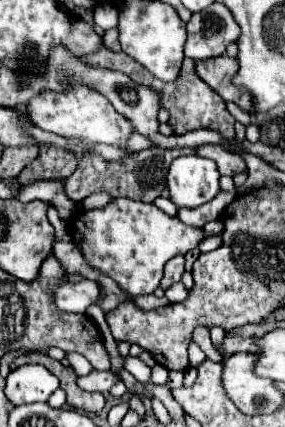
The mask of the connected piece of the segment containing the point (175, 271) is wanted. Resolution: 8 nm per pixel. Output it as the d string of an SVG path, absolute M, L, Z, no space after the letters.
M176 256L176 258L172 258L172 260L166 264L166 276L162 278L160 288L162 288L162 290L168 290L172 284L180 282L182 274L184 274L184 256Z

